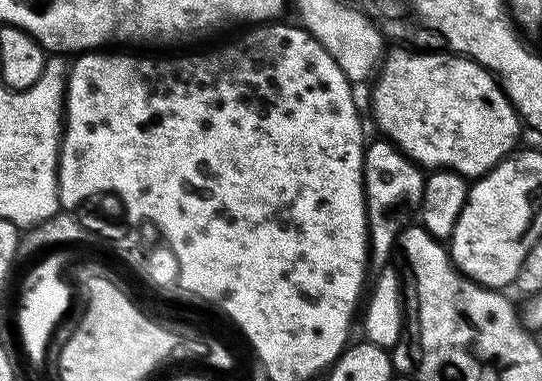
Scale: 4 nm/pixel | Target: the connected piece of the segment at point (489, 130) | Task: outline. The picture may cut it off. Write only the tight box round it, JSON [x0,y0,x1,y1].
[370,44,524,180]

